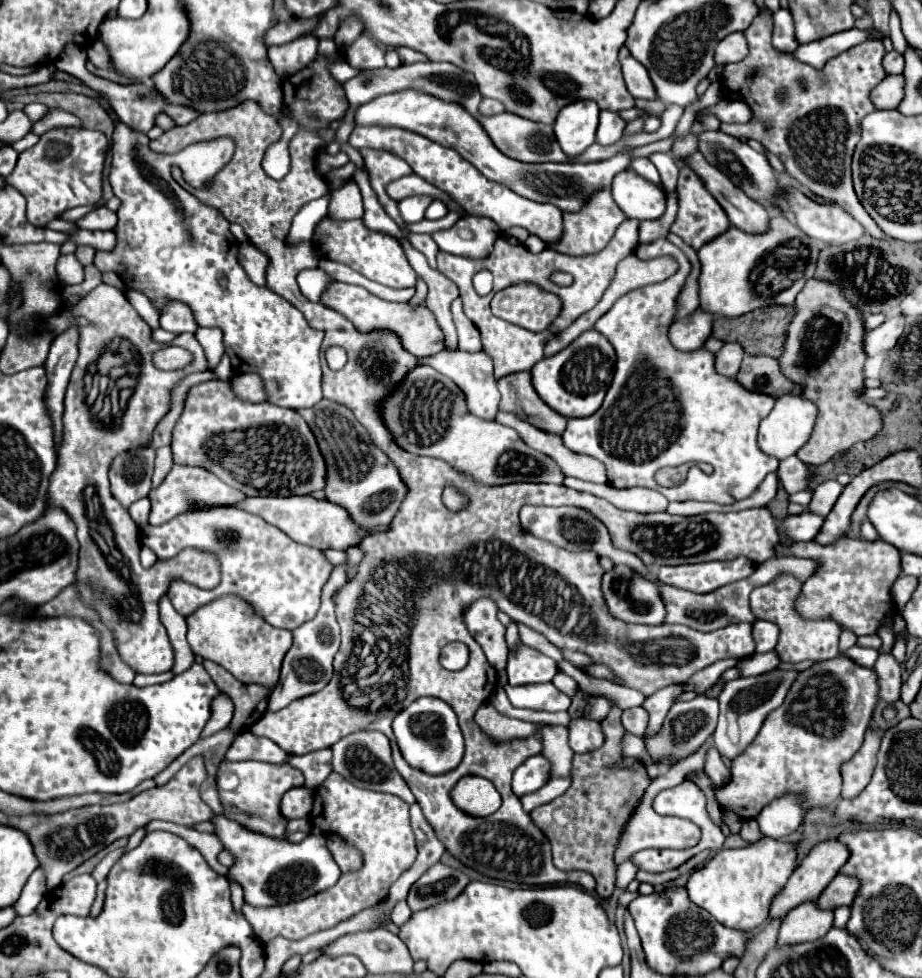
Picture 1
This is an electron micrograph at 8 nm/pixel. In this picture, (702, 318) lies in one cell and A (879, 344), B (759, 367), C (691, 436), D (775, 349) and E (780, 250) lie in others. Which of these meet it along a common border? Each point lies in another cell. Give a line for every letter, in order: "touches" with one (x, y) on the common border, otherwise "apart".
A: apart
B: apart
C: touches (674, 345)
D: touches (712, 325)
E: touches (707, 311)

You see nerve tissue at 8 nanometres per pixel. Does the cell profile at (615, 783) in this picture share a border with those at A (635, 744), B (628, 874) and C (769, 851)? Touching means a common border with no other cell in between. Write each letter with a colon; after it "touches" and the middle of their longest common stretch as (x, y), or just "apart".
A: touches (622, 745)
B: touches (617, 876)
C: apart

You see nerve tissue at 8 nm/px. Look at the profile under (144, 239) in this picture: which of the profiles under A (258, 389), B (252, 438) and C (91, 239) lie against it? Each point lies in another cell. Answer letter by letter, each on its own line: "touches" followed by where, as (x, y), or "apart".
A: touches (261, 380)
B: touches (281, 407)
C: touches (113, 247)

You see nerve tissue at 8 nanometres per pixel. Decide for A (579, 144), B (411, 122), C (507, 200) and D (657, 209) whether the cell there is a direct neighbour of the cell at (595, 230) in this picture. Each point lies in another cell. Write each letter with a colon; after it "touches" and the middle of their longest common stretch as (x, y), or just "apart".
A: apart
B: touches (586, 200)
C: touches (561, 233)
D: touches (617, 205)

